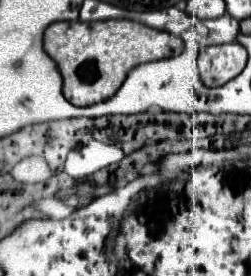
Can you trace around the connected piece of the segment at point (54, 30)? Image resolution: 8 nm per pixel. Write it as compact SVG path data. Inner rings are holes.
M133 20L103 22L55 22L45 30L45 52L57 62L63 74L63 94L75 106L91 106L111 98L127 74L145 62L171 58L183 52L183 40Z

